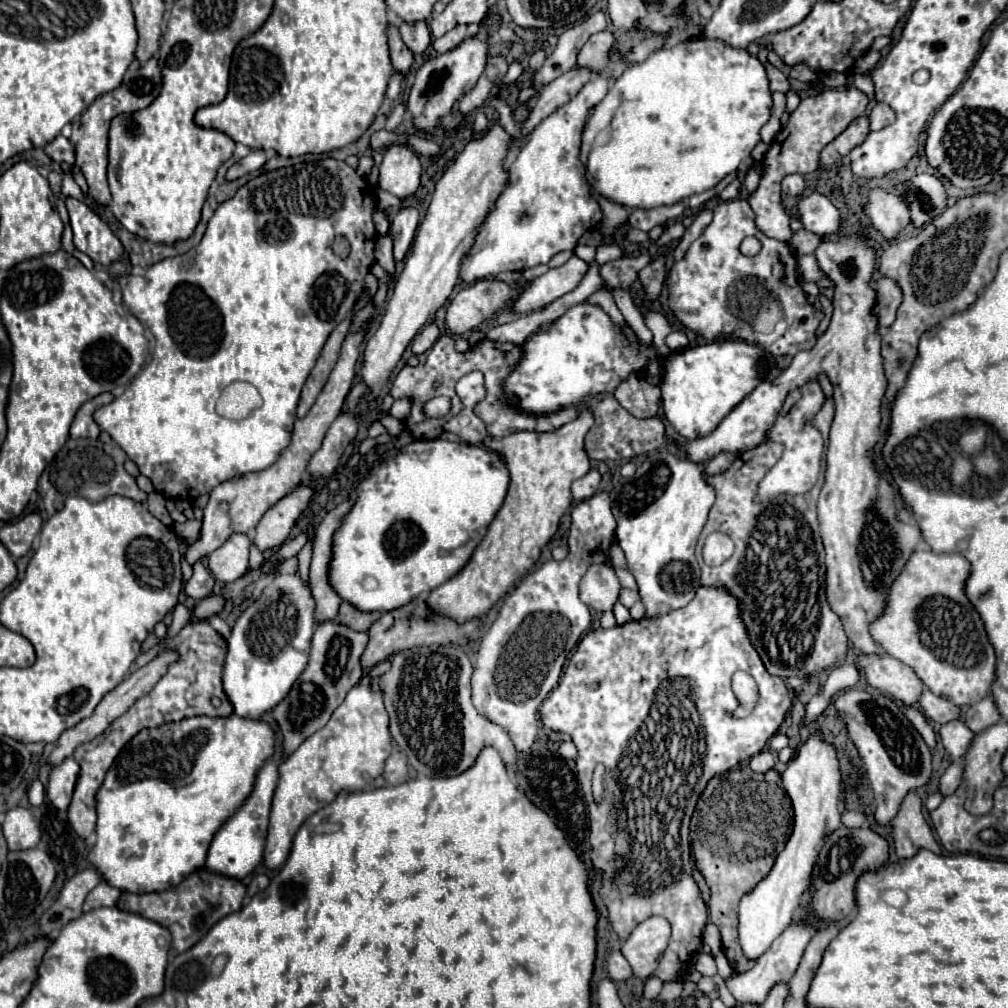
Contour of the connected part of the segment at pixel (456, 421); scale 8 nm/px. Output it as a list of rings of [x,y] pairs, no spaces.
[[[455,416],[445,424],[445,430],[457,434],[461,440],[469,444],[481,444],[487,436],[487,428],[477,416]]]

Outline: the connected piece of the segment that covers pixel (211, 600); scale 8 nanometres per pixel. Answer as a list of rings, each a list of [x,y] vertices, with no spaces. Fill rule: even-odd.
[[[217,594],[201,600],[201,604],[193,610],[193,620],[203,620],[203,618],[209,618],[213,614],[217,614],[219,610],[223,608],[223,598],[219,598]]]

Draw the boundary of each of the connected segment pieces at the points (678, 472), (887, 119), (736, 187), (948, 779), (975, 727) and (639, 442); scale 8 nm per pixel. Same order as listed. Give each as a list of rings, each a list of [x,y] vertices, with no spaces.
[[[653,452],[635,472],[611,490],[611,510],[617,520],[615,536],[625,552],[627,570],[635,576],[645,616],[665,616],[691,602],[699,588],[695,560],[697,538],[707,522],[715,492],[703,480],[699,466],[669,452]]]
[[[877,102],[871,110],[871,130],[881,130],[885,126],[889,126],[891,122],[895,120],[895,112],[883,104],[883,102]]]
[[[733,180],[729,186],[725,186],[723,190],[721,190],[721,194],[719,194],[719,198],[725,202],[725,200],[735,200],[735,198],[739,198],[739,194],[741,194],[741,180]]]
[[[953,762],[947,770],[945,770],[945,774],[939,778],[939,792],[943,794],[943,796],[949,796],[949,794],[953,794],[957,788],[959,788],[959,784],[961,784],[961,774],[959,774],[959,762]]]
[[[985,696],[981,702],[971,704],[965,710],[965,724],[975,734],[979,734],[979,730],[985,730],[987,726],[993,726],[999,720],[1001,720],[1001,714],[993,702],[993,696]]]
[[[607,396],[603,400],[591,402],[591,412],[593,412],[593,426],[585,434],[585,452],[591,460],[625,460],[633,458],[643,452],[657,450],[663,440],[665,440],[665,428],[663,422],[655,416],[649,420],[639,420],[633,418],[613,396]]]

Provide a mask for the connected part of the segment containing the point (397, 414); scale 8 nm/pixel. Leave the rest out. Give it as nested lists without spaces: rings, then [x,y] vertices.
[[[401,398],[401,400],[395,400],[393,402],[393,406],[391,406],[391,410],[387,414],[391,414],[393,418],[397,418],[397,420],[403,422],[407,418],[407,414],[409,414],[409,408],[411,408],[409,400],[407,398]]]

